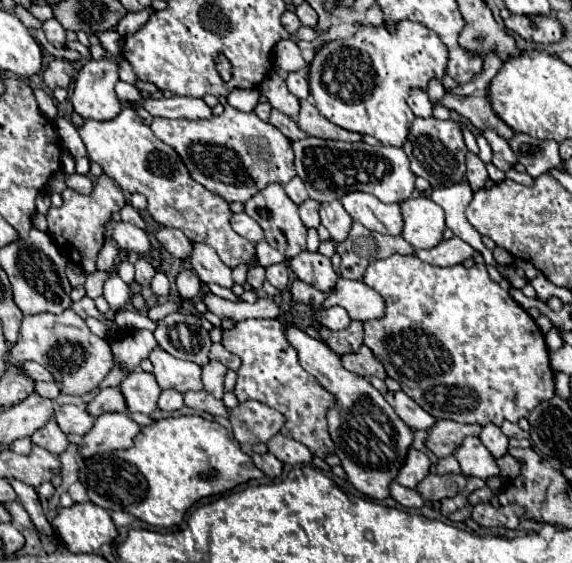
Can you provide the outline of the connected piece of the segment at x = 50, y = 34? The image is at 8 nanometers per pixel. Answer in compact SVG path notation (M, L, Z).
M49 19L43 23L43 31L47 35L47 41L57 47L57 49L63 49L65 47L65 29L63 25L57 21L57 19Z

